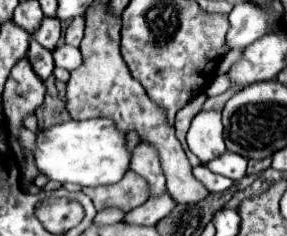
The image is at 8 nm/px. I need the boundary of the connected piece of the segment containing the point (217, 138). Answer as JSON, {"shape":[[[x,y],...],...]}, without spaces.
{"shape":[[[199,112],[191,122],[187,144],[189,150],[201,160],[201,164],[207,164],[209,160],[221,156],[225,152],[221,112]]]}

